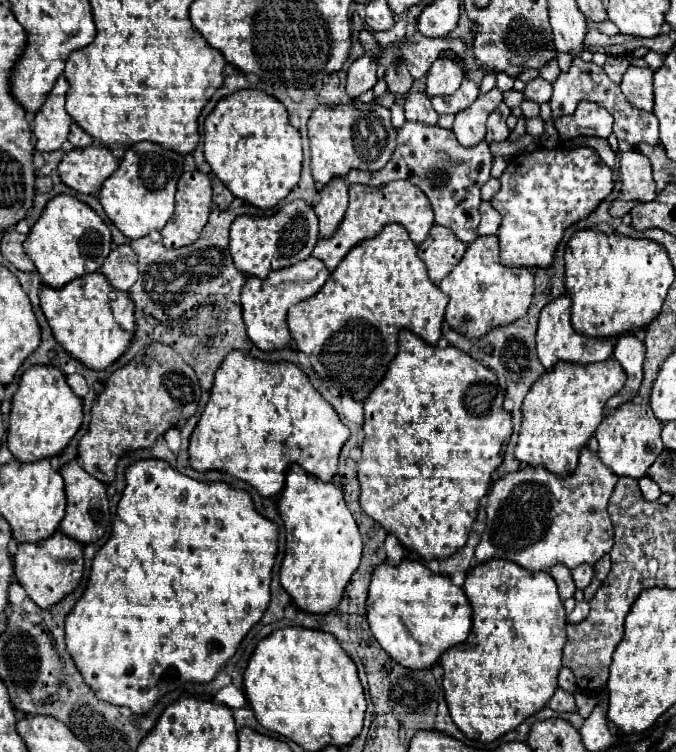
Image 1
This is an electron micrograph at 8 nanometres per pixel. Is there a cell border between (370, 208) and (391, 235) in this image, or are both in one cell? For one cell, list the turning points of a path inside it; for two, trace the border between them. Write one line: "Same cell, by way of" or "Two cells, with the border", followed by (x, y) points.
Two cells, with the border (331, 271), (338, 267), (344, 256), (356, 244), (373, 238), (388, 224), (396, 223), (404, 226), (408, 231), (409, 237), (417, 245)

